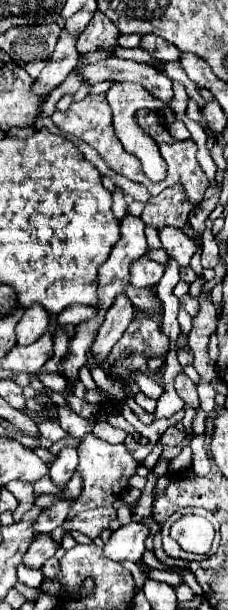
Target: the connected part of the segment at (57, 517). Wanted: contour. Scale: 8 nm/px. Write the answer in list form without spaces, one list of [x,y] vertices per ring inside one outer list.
[[[65,500],[65,502],[59,502],[59,504],[51,506],[47,512],[43,512],[43,514],[37,518],[35,526],[33,526],[35,536],[47,534],[47,532],[51,532],[53,528],[61,526],[61,522],[65,522],[65,518],[67,518],[69,504],[71,504],[71,500]]]

